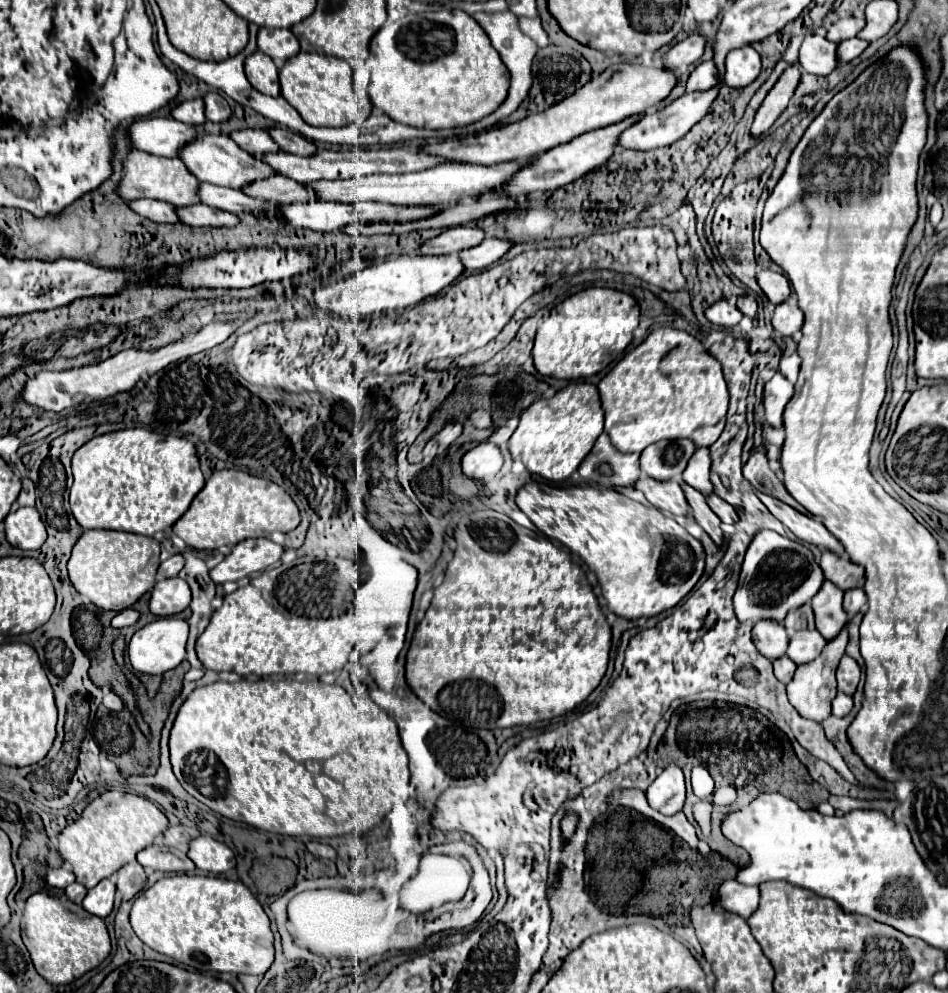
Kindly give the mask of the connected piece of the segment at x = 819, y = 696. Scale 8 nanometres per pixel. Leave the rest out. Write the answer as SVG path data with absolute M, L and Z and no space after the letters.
M847 628L841 630L841 634L833 640L827 642L825 650L821 652L821 656L817 658L817 662L809 662L805 666L799 666L795 672L793 682L787 684L787 696L789 702L795 706L795 710L807 718L813 720L817 724L823 724L823 720L827 720L831 716L831 700L837 694L837 682L835 682L835 670L837 670L837 662L841 660L843 652L847 646Z

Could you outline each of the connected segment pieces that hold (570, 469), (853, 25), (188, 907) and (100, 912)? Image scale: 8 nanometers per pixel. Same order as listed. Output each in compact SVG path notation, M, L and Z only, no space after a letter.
M575 382L559 390L549 400L533 402L523 412L519 428L509 438L509 452L513 460L521 460L531 474L551 482L565 482L573 472L577 472L577 466L603 431L604 411L597 386Z
M849 16L849 18L837 20L837 22L829 28L829 32L827 32L827 40L829 40L829 42L835 42L835 44L841 44L843 40L855 38L863 28L865 28L865 18Z
M199 874L165 876L135 898L131 908L131 926L149 948L167 954L199 972L265 974L275 960L275 936L271 932L269 916L263 912L251 890L239 880L233 882L217 876Z
M101 880L95 888L91 888L83 900L83 908L99 918L107 918L113 910L115 900L115 884L113 880Z

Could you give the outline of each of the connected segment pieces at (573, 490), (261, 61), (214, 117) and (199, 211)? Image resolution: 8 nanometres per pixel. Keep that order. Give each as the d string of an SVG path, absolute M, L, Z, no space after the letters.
M529 482L517 492L517 506L545 536L559 540L571 552L581 556L581 560L597 574L609 610L621 618L631 620L641 616L655 616L673 608L697 584L703 574L705 552L699 540L695 540L671 516L665 516L653 506L643 506L617 490Z
M261 52L251 54L245 60L245 74L247 80L253 84L253 88L257 88L263 94L269 96L279 96L279 70L275 66L275 62Z
M209 92L205 98L205 116L211 122L227 122L231 118L231 108L219 92Z
M207 204L177 208L177 214L187 226L237 226L241 222L237 214L229 214Z

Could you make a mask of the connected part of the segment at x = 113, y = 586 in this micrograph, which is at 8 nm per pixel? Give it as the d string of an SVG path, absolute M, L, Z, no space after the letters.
M87 530L73 546L73 554L67 564L69 578L77 592L91 598L95 606L121 612L133 606L145 592L155 586L159 550L159 542L151 536L111 530Z

